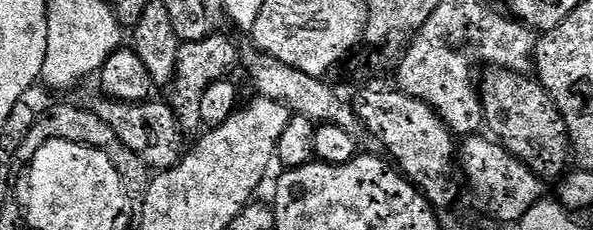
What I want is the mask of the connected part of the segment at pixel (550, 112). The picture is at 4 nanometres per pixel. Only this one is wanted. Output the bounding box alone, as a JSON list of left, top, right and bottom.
[479,67,573,179]

